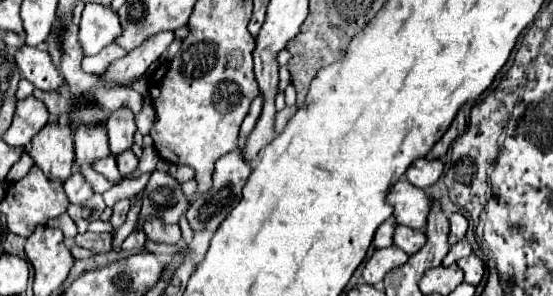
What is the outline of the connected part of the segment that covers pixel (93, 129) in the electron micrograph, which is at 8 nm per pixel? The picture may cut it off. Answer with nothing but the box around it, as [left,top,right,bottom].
[75,122,113,194]

